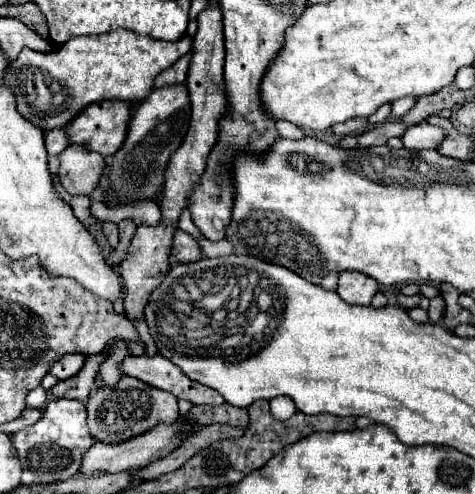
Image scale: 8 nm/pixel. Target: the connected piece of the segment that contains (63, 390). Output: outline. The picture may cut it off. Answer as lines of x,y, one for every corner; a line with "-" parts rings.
103,353
99,355
91,355
87,357
83,369
67,379
67,381
59,381
57,385
51,387
51,395
53,397
67,397
67,399
79,399
79,401
87,401
89,393
95,389
95,381
97,381
97,369
103,361

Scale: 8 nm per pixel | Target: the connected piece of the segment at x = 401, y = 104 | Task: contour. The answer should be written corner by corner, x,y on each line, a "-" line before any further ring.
403,97
403,99
393,101
393,105
391,105
391,117
393,117
393,119
403,117
413,105
415,105
415,97

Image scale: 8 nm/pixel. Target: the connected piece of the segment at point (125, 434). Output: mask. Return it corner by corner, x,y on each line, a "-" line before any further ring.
123,377
113,389
97,389
97,393
93,393
87,403
87,421
89,421
91,435
105,443
127,441
135,435
145,433
147,429
155,427
161,421
171,423
177,417
179,411
177,411
175,395
149,387
145,381
133,377

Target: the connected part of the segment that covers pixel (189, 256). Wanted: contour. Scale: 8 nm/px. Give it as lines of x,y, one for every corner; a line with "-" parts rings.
177,229
175,239
173,239
173,257
179,263
191,263
191,261
201,259
203,253
201,253
201,247
197,245
197,241
191,235

